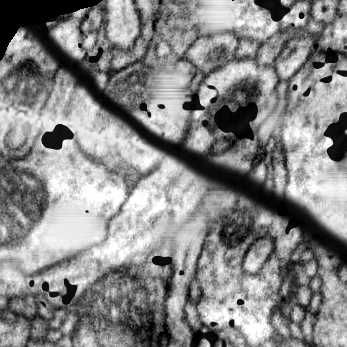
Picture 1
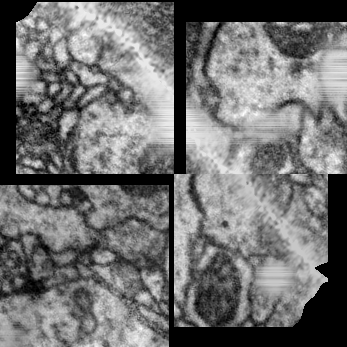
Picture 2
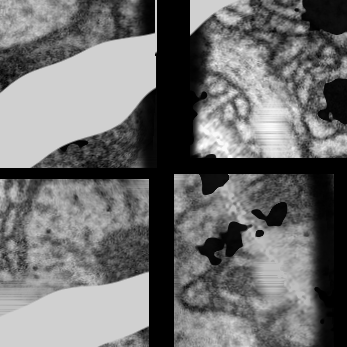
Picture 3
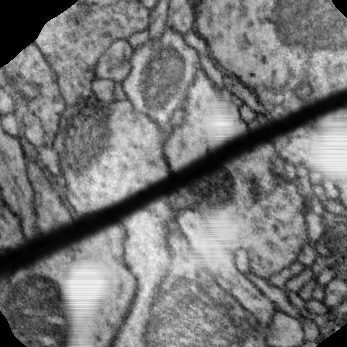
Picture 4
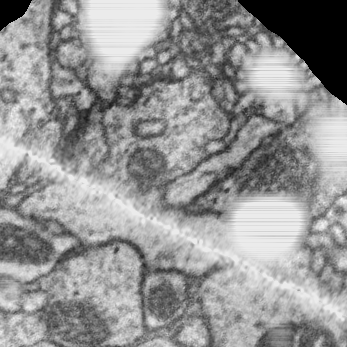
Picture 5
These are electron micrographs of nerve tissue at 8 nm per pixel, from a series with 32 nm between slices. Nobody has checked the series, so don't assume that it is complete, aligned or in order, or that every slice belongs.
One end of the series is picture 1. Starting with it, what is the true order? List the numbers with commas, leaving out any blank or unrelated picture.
1, 5, 4, 2, 3

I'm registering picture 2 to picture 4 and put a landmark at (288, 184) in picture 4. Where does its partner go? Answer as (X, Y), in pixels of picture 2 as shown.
(68, 191)

